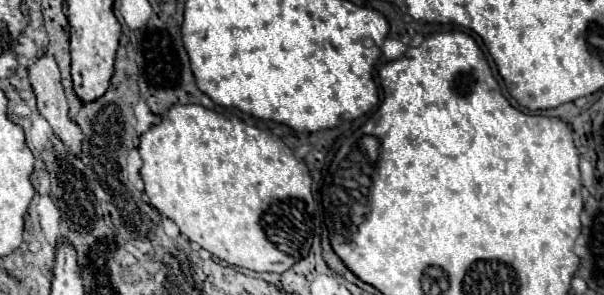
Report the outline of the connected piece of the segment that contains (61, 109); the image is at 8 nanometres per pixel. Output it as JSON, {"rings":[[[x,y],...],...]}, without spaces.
{"rings":[[[47,51],[43,57],[29,65],[29,81],[37,97],[37,109],[55,129],[55,133],[63,139],[71,153],[79,153],[83,133],[79,125],[69,121],[67,117],[67,101],[59,77],[59,67],[55,57]]]}

